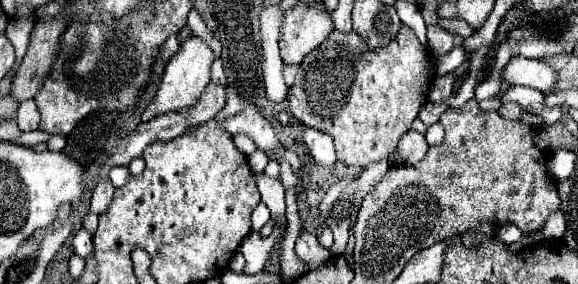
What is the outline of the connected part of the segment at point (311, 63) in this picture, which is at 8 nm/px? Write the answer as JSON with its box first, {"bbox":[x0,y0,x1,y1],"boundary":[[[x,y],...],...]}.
{"bbox":[287,25,433,167],"boundary":[[[401,25],[397,37],[375,51],[355,31],[343,33],[333,29],[301,63],[287,95],[289,111],[303,125],[331,135],[335,139],[337,159],[343,165],[365,167],[395,153],[399,137],[409,131],[427,101],[429,69],[433,83],[433,55],[407,25]]]}

